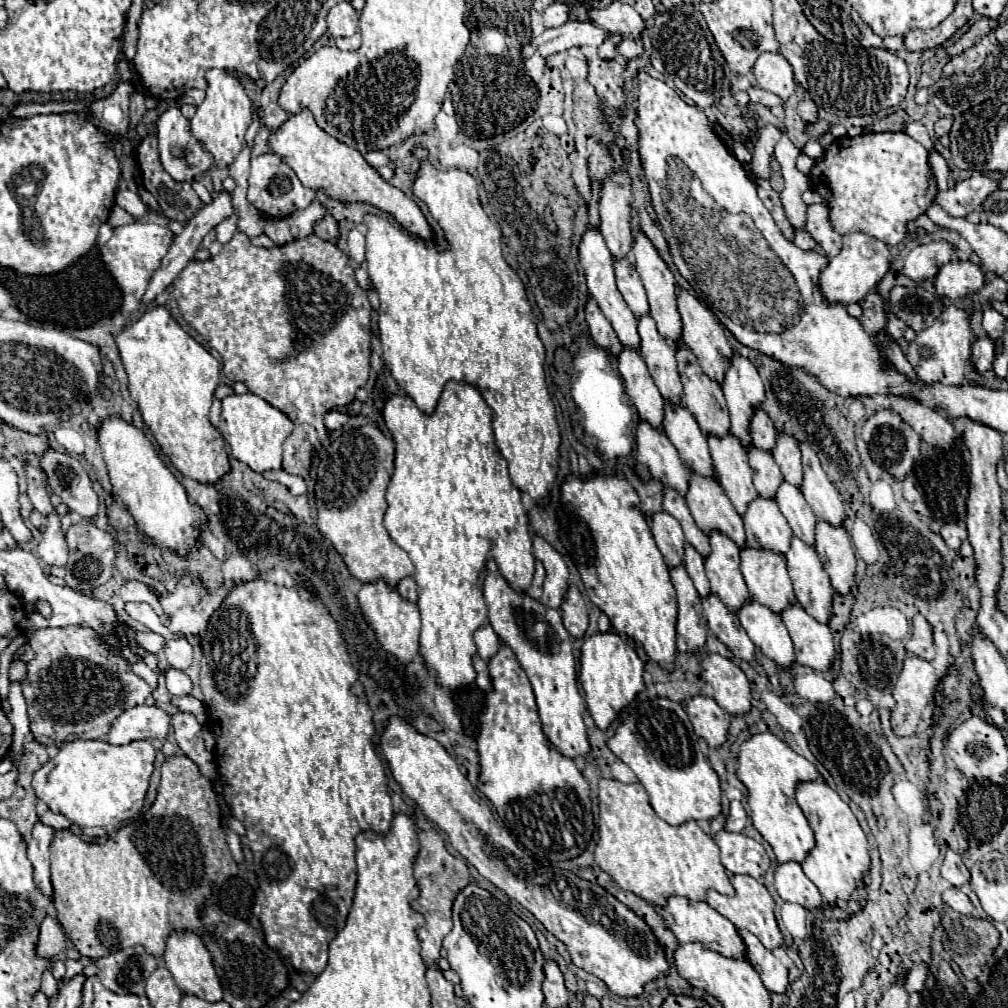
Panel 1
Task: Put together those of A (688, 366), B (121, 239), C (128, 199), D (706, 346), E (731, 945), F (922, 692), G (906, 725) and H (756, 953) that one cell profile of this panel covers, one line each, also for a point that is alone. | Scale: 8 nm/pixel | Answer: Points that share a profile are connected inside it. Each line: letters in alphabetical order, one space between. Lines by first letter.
A
B
C
D
E
F G
H

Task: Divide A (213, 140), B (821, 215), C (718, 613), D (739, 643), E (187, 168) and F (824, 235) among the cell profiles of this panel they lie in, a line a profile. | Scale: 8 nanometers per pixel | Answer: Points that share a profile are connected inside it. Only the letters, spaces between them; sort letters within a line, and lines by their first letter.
A
B F
C D
E

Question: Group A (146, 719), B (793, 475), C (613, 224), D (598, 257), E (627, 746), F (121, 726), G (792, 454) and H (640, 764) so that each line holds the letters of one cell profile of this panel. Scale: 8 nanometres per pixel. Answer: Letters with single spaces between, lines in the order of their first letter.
A F
B G
C
D
E H

